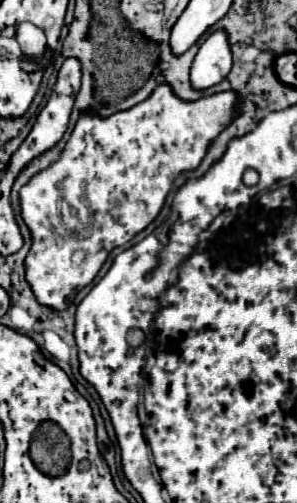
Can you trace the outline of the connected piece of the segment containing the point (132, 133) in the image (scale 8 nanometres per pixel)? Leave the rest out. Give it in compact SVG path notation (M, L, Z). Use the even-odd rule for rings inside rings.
M166 82L158 84L146 100L108 118L100 118L92 108L88 108L78 118L60 158L46 170L40 170L28 180L28 184L20 188L22 218L32 234L32 248L24 260L24 266L26 280L36 300L54 310L66 310L74 300L76 292L96 278L108 254L116 246L130 242L138 232L142 232L150 222L156 220L174 178L186 170L196 170L200 166L208 146L224 128L232 124L232 120L238 116L238 110L240 96L232 90L218 92L216 96L204 96L198 100L182 100L172 92L170 84ZM76 250L86 250L86 258L80 265L72 260Z

